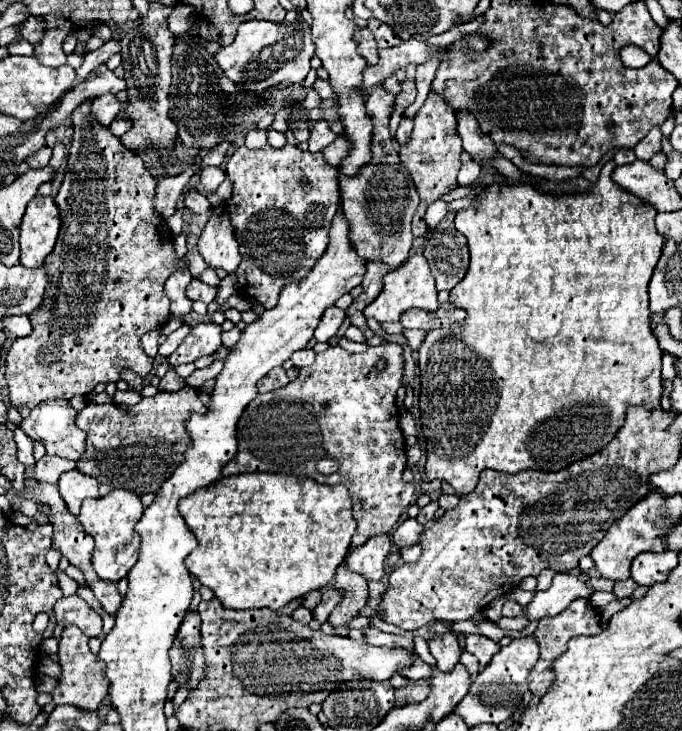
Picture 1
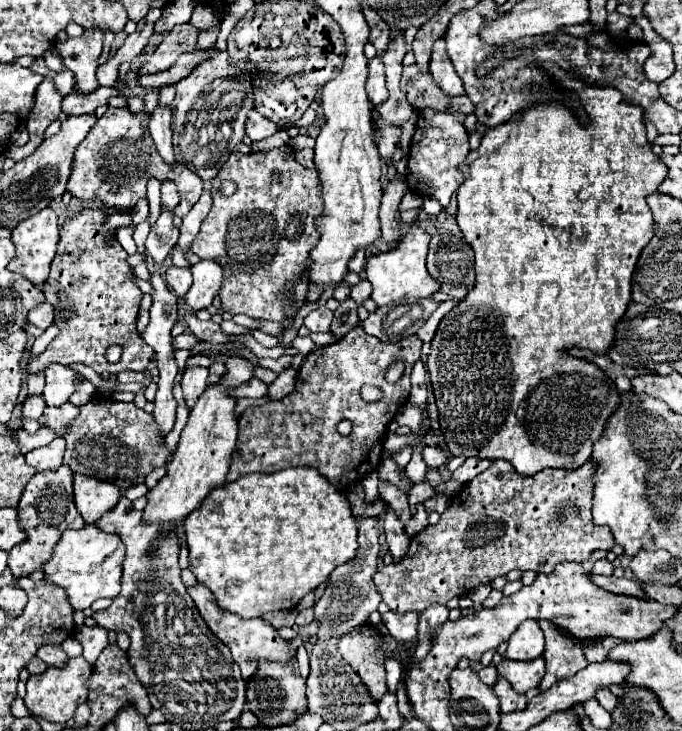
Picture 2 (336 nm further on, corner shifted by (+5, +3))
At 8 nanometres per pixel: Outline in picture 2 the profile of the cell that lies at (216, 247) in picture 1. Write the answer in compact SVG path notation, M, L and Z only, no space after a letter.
M200 261L192 267L194 283L184 295L184 303L192 311L200 311L212 305L218 289L222 285L222 267L216 261Z

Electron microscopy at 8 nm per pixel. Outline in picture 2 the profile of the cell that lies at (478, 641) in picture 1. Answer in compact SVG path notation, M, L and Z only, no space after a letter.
M498 679L498 683L494 685L494 691L500 699L500 707L502 707L502 713L514 713L514 711L522 711L526 705L528 705L528 699L526 695L520 695L516 693L508 681L502 681Z

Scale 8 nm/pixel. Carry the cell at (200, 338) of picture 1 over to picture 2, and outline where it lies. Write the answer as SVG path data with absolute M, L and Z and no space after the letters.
M192 367L192 369L184 371L180 387L182 387L184 401L186 401L188 409L192 409L196 405L198 397L204 393L206 377L208 377L208 369L204 369L204 367Z

